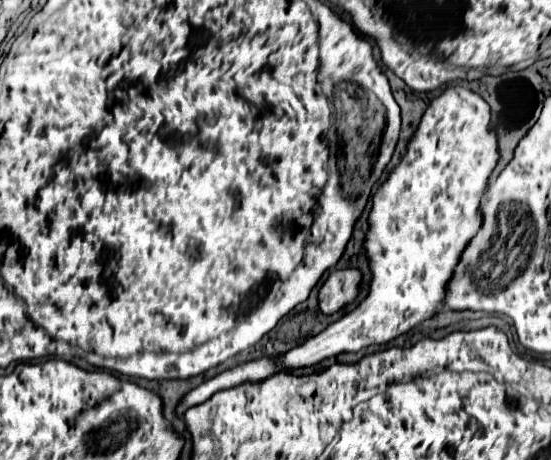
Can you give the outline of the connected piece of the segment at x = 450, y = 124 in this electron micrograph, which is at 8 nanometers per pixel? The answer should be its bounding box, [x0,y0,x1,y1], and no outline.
[175,88,499,414]

